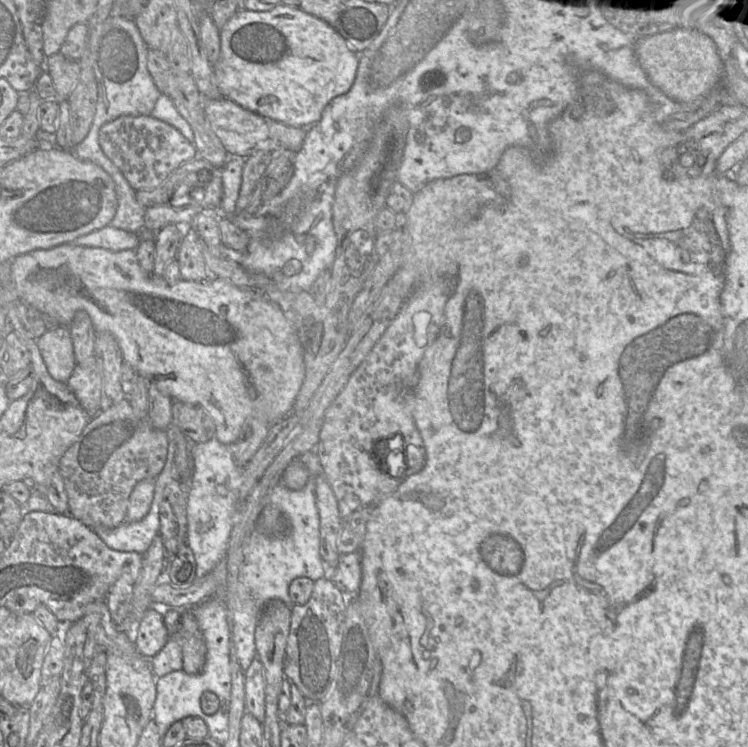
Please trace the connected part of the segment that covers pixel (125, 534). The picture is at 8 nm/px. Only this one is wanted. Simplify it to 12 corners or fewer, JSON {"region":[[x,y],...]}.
{"region":[[169,441],[147,515],[114,528],[91,529],[111,549],[145,554],[159,535],[159,507],[172,480]]}

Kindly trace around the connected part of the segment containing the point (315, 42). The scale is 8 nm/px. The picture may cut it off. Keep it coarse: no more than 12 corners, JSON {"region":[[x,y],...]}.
{"region":[[299,6],[220,28],[222,96],[311,127],[359,54]]}

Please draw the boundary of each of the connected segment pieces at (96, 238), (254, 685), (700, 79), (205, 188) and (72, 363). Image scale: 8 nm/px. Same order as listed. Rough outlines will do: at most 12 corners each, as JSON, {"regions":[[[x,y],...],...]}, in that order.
{"regions":[[[111,225],[80,236],[76,245],[135,250],[139,234]],[[258,656],[244,674],[245,708],[261,723],[267,681]],[[679,26],[639,37],[652,84],[678,102],[723,77],[705,29]],[[201,158],[160,186],[136,191],[144,207],[218,208],[222,167]],[[69,326],[37,344],[49,374],[66,383],[77,365]]]}

